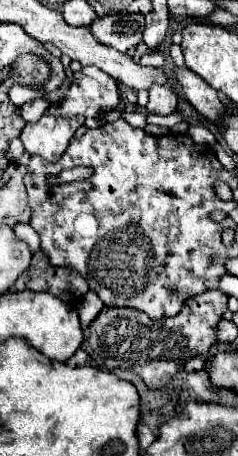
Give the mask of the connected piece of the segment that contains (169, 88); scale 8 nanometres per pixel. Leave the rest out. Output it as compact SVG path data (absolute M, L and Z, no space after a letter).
M169 78L167 86L151 86L149 90L149 104L147 112L157 116L169 116L177 108L177 92L175 92L175 80Z

